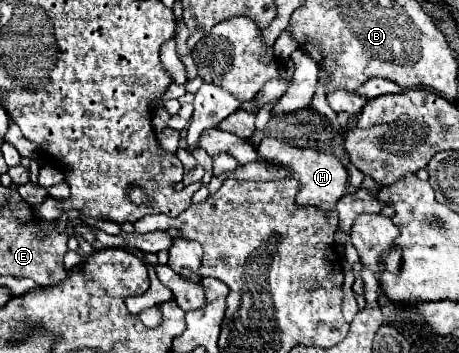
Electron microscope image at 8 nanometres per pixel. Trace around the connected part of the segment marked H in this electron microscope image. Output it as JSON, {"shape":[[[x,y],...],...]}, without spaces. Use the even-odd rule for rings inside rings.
{"shape":[[[264,137],[258,145],[258,153],[278,165],[286,165],[292,169],[292,177],[302,183],[302,189],[298,191],[298,205],[316,205],[320,209],[334,209],[338,199],[346,193],[346,183],[348,183],[348,171],[344,165],[334,157],[318,149],[298,149],[290,147],[284,141]]]}

